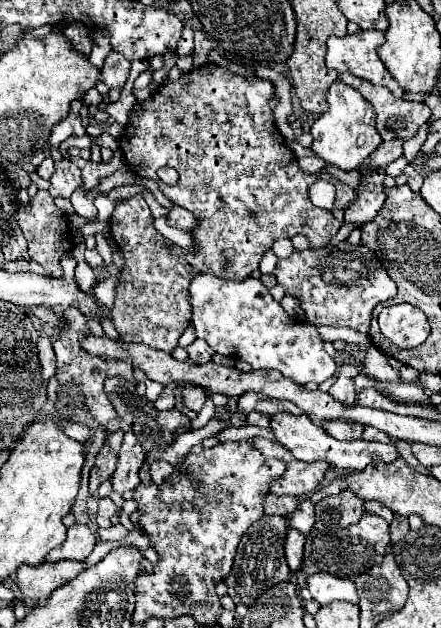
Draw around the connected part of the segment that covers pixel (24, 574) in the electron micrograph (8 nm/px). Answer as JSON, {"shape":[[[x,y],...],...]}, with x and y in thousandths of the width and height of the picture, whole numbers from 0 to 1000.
{"shape":[[[127,893],[127,896],[95,896],[86,906],[68,906],[63,900],[41,906],[36,928],[50,947],[77,951],[86,960],[113,951],[113,944],[154,925],[163,925],[177,912],[195,906],[190,893]]]}

